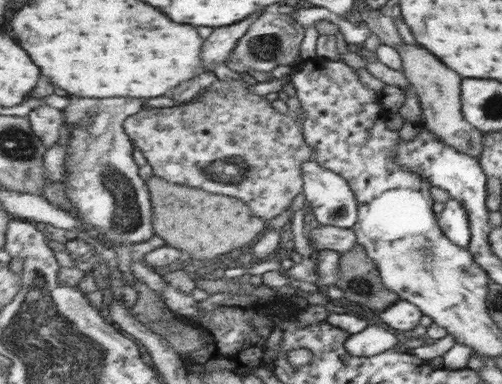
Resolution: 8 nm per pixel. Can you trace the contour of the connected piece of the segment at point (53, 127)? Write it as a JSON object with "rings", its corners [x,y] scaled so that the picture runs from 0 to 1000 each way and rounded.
{"rings":[[[82,276],[58,292],[66,341],[86,365],[86,372],[102,385],[114,362],[122,357],[122,331],[129,326],[125,286],[100,276]]]}

